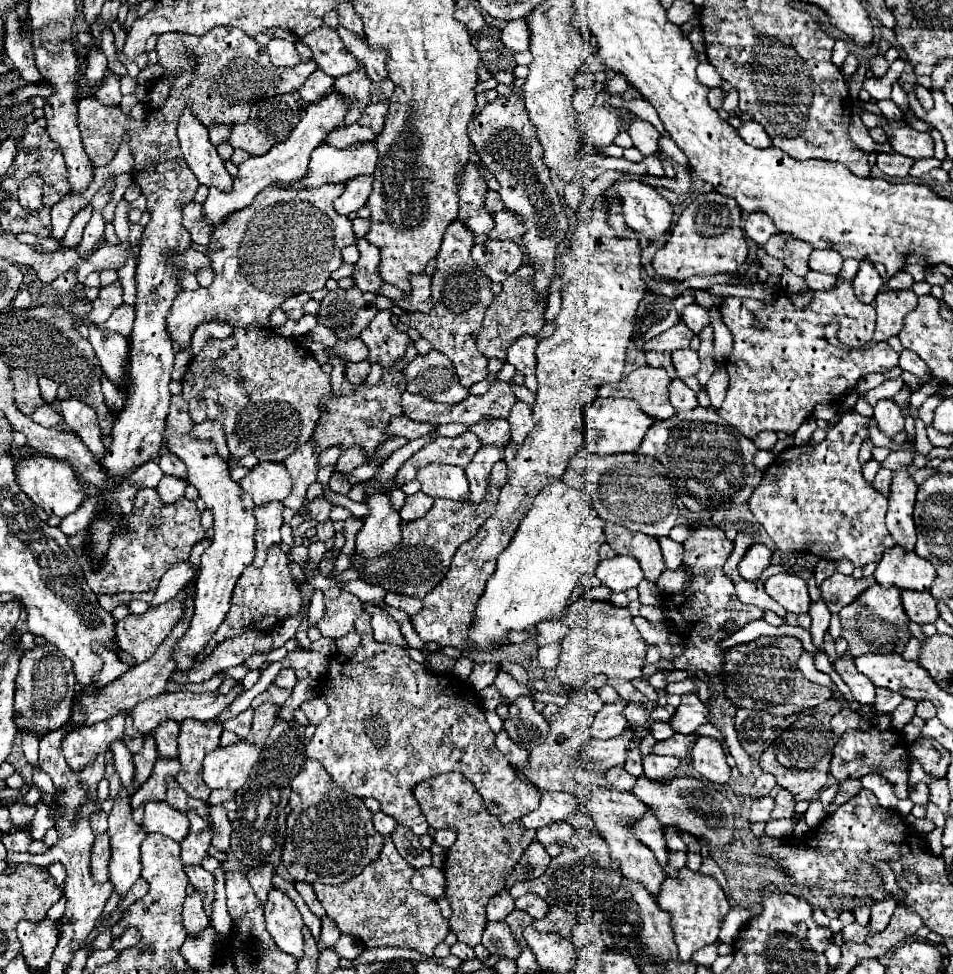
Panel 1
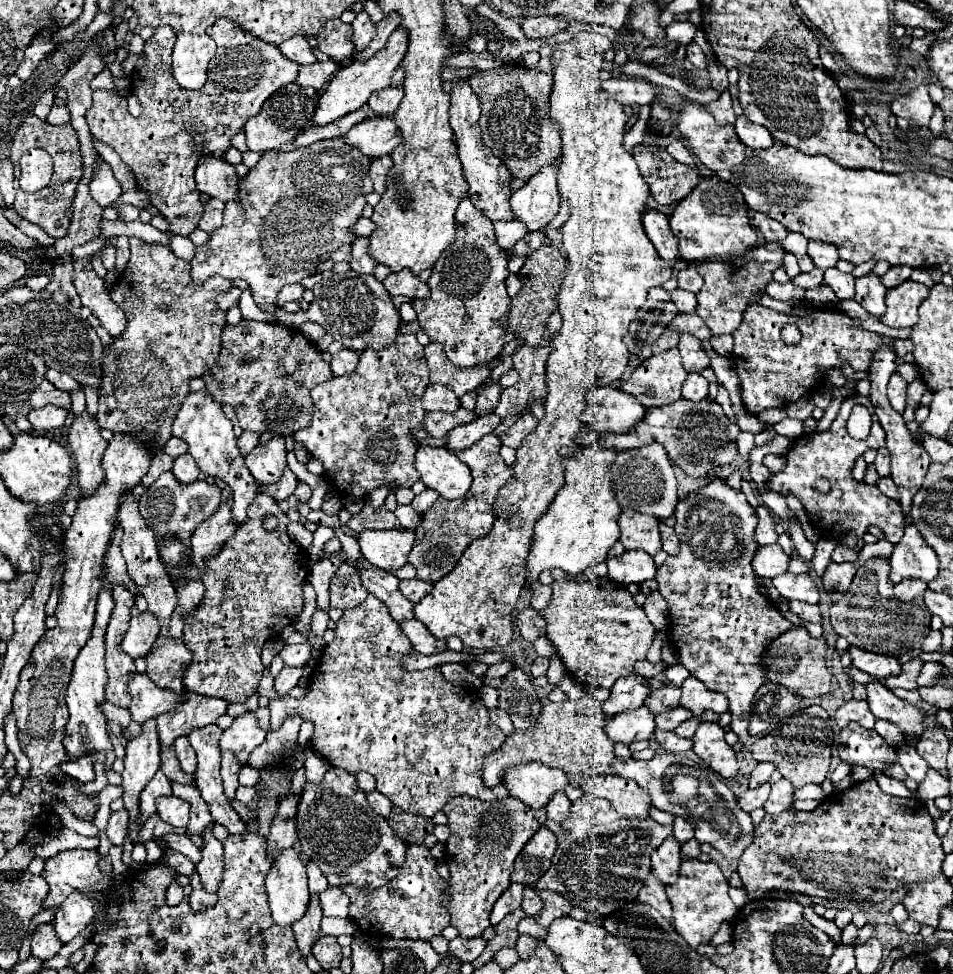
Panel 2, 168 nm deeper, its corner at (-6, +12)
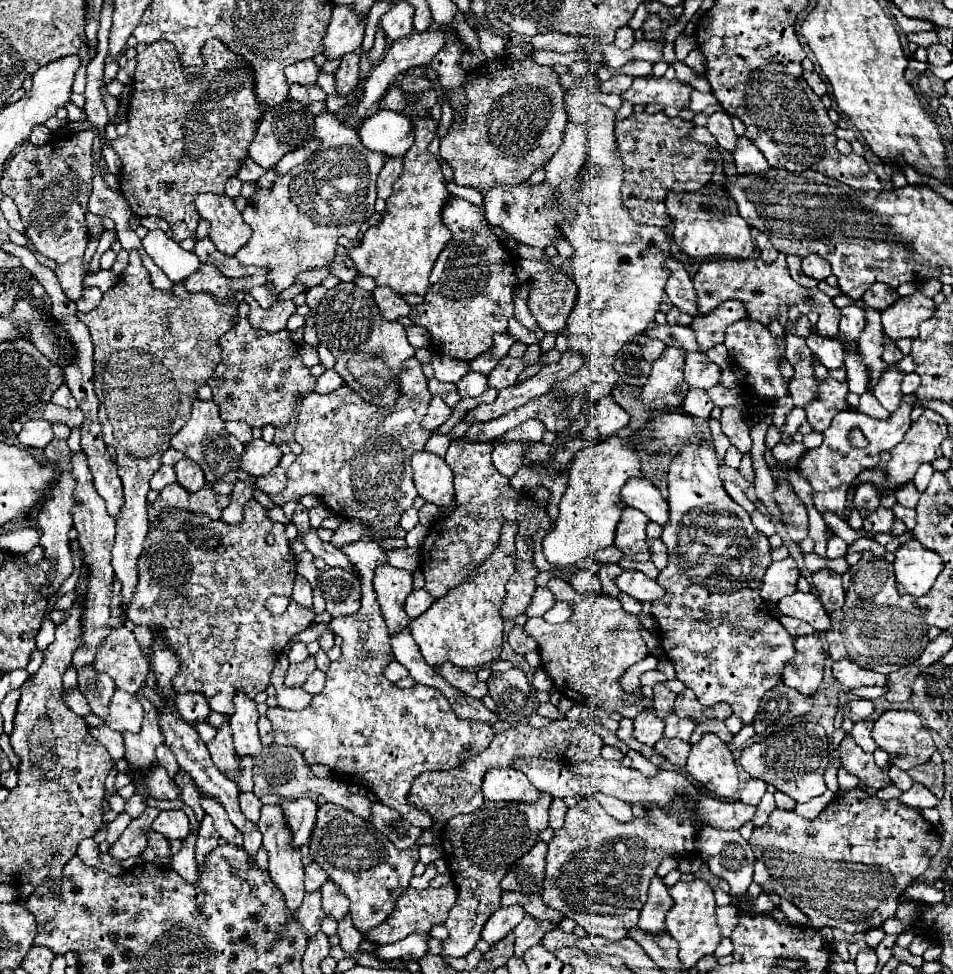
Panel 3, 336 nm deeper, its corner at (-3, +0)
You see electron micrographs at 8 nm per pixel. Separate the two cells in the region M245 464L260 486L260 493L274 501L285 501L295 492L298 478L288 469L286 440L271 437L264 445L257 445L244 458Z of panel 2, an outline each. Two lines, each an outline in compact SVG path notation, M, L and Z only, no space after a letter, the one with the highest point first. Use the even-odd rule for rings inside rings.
M271 437L266 444L257 445L244 460L256 482L273 485L288 469L286 440Z
M291 469L285 470L280 480L274 482L273 485L260 486L260 493L265 494L266 497L271 497L274 501L285 501L295 492L298 486L298 478L291 472Z

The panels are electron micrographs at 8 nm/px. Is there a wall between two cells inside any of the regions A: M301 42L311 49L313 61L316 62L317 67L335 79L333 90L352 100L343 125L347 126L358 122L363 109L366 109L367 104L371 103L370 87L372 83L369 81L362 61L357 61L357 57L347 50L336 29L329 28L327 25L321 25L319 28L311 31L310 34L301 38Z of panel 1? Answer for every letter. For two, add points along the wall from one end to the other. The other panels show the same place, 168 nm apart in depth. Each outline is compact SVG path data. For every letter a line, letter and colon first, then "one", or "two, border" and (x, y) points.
A: two, border (358, 61), (356, 68), (333, 78)

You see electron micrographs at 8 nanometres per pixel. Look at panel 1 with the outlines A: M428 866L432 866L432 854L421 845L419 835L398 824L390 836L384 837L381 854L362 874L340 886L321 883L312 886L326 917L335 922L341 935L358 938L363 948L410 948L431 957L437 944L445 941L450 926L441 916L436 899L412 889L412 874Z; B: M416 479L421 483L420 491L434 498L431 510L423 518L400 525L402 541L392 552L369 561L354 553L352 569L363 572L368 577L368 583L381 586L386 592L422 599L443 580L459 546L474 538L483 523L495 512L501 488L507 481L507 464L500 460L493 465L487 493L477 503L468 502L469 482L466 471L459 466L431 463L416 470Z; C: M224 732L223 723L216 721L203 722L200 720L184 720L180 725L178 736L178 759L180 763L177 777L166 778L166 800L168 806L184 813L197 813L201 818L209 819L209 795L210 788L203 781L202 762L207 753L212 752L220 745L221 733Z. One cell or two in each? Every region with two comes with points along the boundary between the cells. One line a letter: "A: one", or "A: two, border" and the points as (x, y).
A: two, border (390, 836), (397, 852), (416, 868)
B: two, border (434, 499), (448, 498), (467, 501)
C: two, border (176, 777), (175, 781), (183, 789), (193, 797), (207, 803)

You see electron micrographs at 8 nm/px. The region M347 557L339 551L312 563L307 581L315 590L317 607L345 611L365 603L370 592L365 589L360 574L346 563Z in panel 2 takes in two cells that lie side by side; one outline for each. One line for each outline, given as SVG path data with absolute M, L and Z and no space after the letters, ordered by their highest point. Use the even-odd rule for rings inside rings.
M339 551L332 556L323 556L319 562L312 563L307 581L312 584L316 593L317 607L323 609L330 608L330 584L333 578L334 571L339 569L342 562L347 562L347 555L345 552Z
M342 562L331 578L329 593L330 608L345 611L365 603L370 592L365 589L360 574L348 563Z

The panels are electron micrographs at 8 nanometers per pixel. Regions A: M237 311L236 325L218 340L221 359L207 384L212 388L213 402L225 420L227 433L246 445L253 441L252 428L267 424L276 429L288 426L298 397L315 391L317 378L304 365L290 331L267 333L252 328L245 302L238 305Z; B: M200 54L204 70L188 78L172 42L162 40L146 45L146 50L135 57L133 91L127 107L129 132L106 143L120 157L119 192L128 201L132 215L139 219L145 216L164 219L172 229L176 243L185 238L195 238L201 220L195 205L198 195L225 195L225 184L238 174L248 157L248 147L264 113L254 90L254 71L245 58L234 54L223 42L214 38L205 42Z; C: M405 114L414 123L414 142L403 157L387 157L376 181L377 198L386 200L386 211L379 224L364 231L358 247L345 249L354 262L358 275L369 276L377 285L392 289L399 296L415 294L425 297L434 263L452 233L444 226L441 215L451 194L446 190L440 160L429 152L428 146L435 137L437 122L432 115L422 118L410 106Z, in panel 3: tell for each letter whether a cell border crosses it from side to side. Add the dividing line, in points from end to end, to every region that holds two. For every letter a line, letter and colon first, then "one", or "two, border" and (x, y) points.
A: two, border (225, 421), (241, 420), (251, 428)
B: one
C: two, border (403, 157), (399, 178), (392, 185), (392, 191), (385, 199)

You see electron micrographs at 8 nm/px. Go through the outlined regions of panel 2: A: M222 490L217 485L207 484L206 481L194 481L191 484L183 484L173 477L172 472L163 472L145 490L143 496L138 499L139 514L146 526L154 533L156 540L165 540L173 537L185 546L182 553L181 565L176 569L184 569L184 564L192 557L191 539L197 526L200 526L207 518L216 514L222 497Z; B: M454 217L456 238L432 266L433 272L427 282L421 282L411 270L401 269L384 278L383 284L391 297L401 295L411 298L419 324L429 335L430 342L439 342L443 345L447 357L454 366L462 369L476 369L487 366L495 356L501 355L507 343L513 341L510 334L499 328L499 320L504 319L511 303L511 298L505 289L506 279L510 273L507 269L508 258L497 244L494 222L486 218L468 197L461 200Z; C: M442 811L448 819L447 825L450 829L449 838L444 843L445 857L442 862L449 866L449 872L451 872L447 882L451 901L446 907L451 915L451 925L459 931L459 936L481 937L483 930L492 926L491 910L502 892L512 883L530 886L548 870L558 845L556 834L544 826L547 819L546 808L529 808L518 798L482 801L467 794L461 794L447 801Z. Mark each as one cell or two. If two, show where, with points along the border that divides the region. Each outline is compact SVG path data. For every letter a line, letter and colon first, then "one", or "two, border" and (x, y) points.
A: one
B: two, border (426, 282), (429, 288), (429, 295), (425, 298), (414, 298), (411, 301)
C: two, border (543, 826), (524, 844), (516, 855), (509, 876), (511, 883)

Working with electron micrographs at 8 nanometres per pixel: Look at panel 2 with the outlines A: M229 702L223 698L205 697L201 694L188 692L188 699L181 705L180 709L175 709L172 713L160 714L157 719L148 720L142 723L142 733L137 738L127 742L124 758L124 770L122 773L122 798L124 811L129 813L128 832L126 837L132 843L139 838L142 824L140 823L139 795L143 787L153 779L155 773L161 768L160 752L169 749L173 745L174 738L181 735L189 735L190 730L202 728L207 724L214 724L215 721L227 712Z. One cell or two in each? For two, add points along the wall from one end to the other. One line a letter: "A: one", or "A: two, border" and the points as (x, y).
A: two, border (155, 719), (157, 741), (161, 751)

